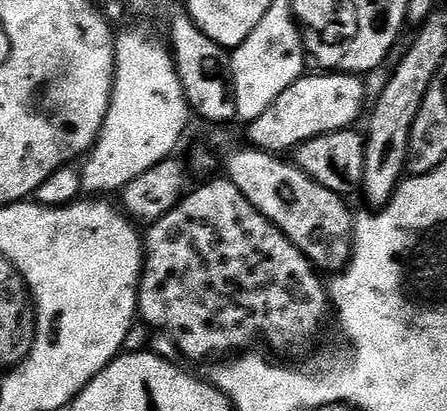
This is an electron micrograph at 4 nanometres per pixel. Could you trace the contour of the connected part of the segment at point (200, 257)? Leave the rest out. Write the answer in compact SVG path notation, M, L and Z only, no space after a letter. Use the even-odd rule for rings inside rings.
M220 177L212 183L205 184L204 187L197 188L196 191L195 188L188 190L174 209L146 228L143 277L139 281L138 318L142 322L144 319L149 326L156 327L159 331L167 330L167 335L175 342L176 349L191 359L211 359L214 355L227 357L232 353L243 353L254 348L251 346L261 342L262 339L279 351L291 351L294 347L309 346L318 337L327 315L329 319L329 291L319 278L321 278L320 272L301 253L301 249L297 249L297 245L293 245L293 241L289 241L289 237L285 237L281 229L277 229L277 225L273 225L265 216L257 213L257 209L253 209L253 205L245 201L237 185L233 185L226 177Z

